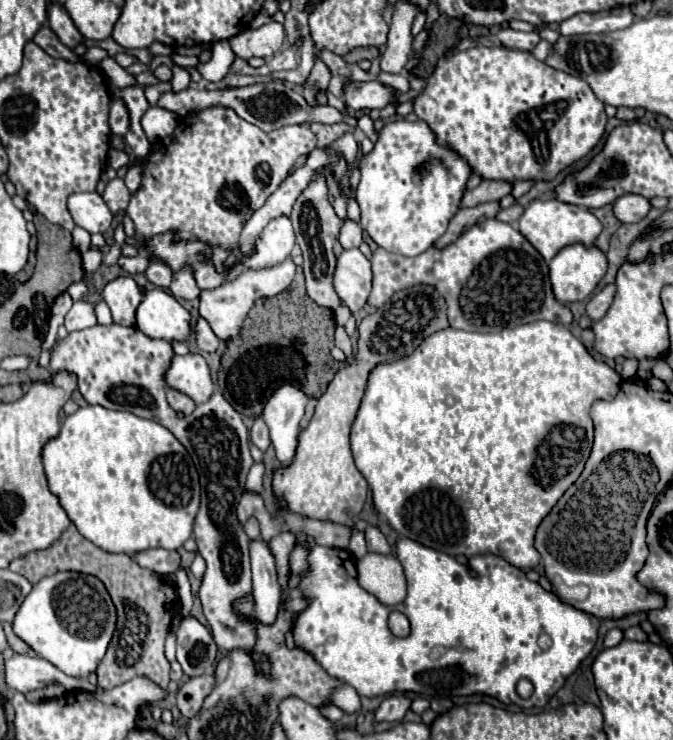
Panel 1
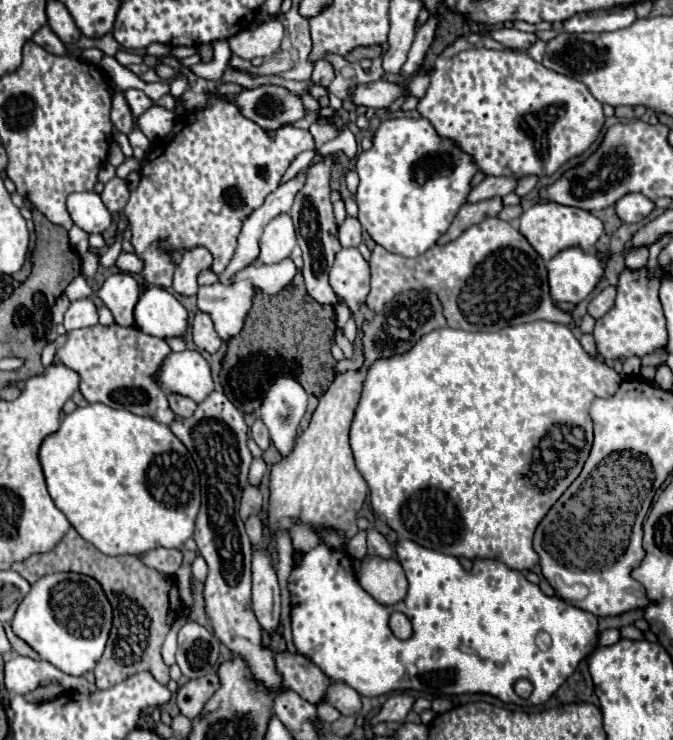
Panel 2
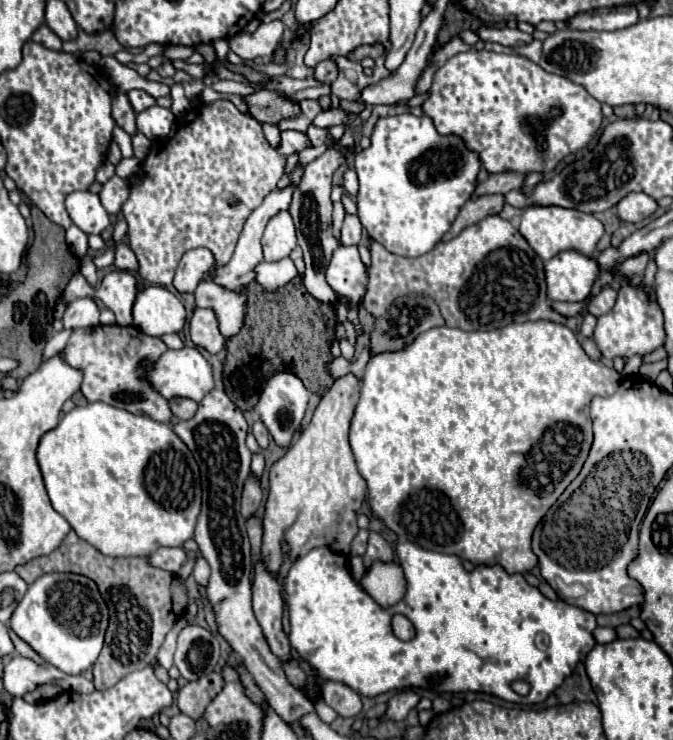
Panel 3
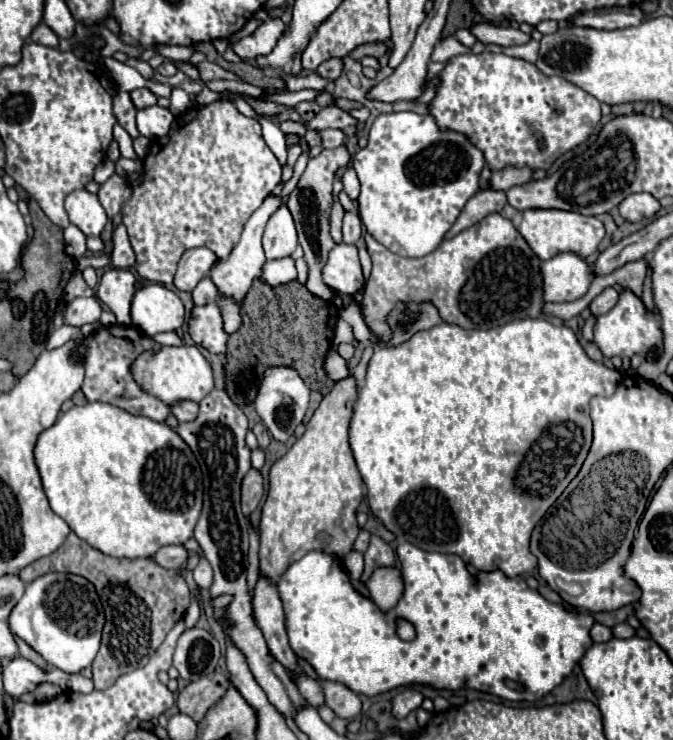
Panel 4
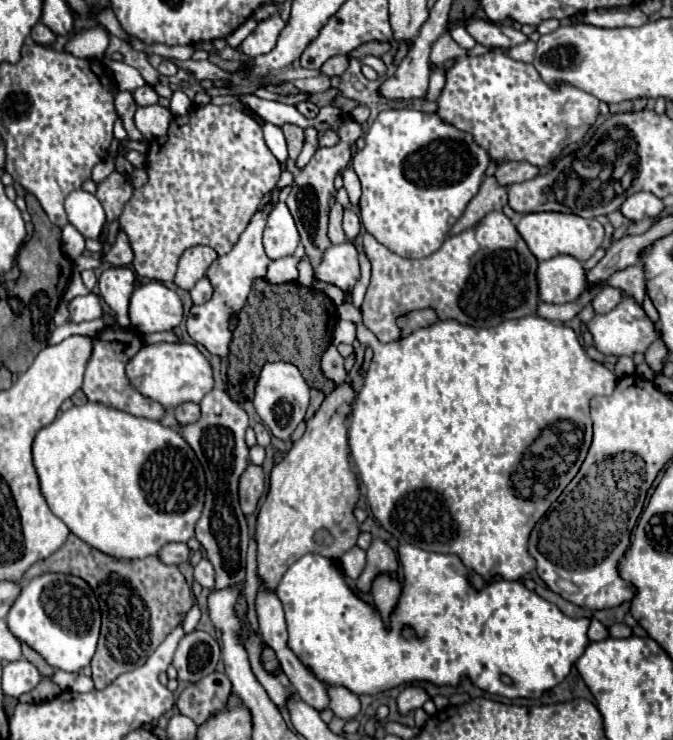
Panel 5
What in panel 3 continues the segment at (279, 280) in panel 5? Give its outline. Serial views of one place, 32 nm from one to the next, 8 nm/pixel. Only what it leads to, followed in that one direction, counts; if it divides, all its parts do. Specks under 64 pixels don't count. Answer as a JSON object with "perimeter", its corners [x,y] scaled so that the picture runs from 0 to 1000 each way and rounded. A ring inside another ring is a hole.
{"perimeter":[[[419,349],[413,354],[389,354],[380,362],[380,381],[401,395],[413,392],[416,386],[428,384],[437,376],[440,376],[440,359],[431,349]]]}

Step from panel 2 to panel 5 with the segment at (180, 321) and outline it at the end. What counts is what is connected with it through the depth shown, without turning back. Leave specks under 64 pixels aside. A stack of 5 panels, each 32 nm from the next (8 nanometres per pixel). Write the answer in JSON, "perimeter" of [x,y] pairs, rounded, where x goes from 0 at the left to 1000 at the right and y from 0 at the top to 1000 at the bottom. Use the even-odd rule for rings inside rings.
{"perimeter":[[[220,381],[199,389],[193,403],[193,441],[202,449],[256,446],[270,435],[273,419],[264,397],[241,381]]]}

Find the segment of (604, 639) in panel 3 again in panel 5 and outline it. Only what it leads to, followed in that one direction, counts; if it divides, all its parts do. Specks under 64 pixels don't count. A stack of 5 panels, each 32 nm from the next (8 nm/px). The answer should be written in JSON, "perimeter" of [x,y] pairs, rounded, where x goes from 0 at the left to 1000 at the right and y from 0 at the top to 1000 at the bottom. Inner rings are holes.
{"perimeter":[[[880,835],[877,846],[874,846],[874,862],[877,865],[897,865],[897,862],[903,862],[900,846],[895,841],[889,841],[886,835]]]}

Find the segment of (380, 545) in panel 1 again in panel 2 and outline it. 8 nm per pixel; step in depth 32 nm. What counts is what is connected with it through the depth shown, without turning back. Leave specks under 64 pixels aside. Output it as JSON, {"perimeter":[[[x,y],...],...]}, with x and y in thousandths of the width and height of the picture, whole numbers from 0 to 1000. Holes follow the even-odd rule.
{"perimeter":[[[556,714],[547,716],[547,749],[544,751],[565,751],[565,754],[582,754],[585,751],[577,730],[565,719],[559,719]]]}

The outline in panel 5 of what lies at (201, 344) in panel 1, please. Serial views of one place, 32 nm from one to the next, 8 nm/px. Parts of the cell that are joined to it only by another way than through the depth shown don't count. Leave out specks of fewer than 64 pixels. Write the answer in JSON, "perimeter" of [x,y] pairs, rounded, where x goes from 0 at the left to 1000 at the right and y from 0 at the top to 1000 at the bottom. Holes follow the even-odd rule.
{"perimeter":[[[398,276],[389,286],[380,286],[374,300],[368,303],[368,308],[360,314],[357,324],[345,332],[345,338],[339,343],[333,343],[333,346],[324,346],[312,357],[312,362],[306,368],[306,376],[312,378],[318,397],[315,397],[315,403],[309,408],[303,408],[297,414],[285,414],[282,422],[279,422],[276,443],[279,443],[282,457],[288,462],[306,468],[312,478],[321,478],[327,484],[339,484],[342,465],[345,465],[342,438],[345,438],[345,430],[354,427],[360,414],[366,411],[366,403],[368,403],[371,389],[374,389],[374,381],[380,376],[395,373],[401,349],[395,346],[392,332],[389,332],[389,311],[392,311],[395,292],[398,292],[401,284],[404,284],[404,276]]]}

